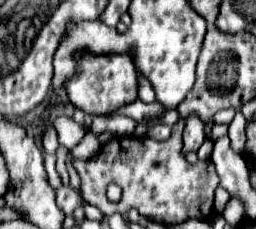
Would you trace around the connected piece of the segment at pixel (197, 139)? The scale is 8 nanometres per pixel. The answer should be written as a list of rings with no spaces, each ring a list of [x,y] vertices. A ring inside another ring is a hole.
[[[189,116],[185,130],[183,130],[183,150],[181,150],[181,154],[185,156],[187,152],[197,152],[203,142],[205,142],[203,122],[197,116]]]

